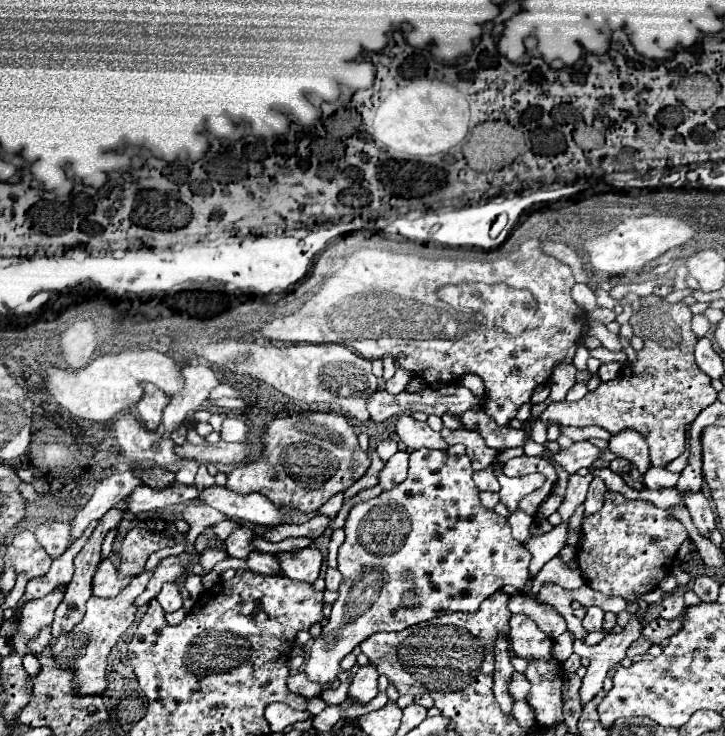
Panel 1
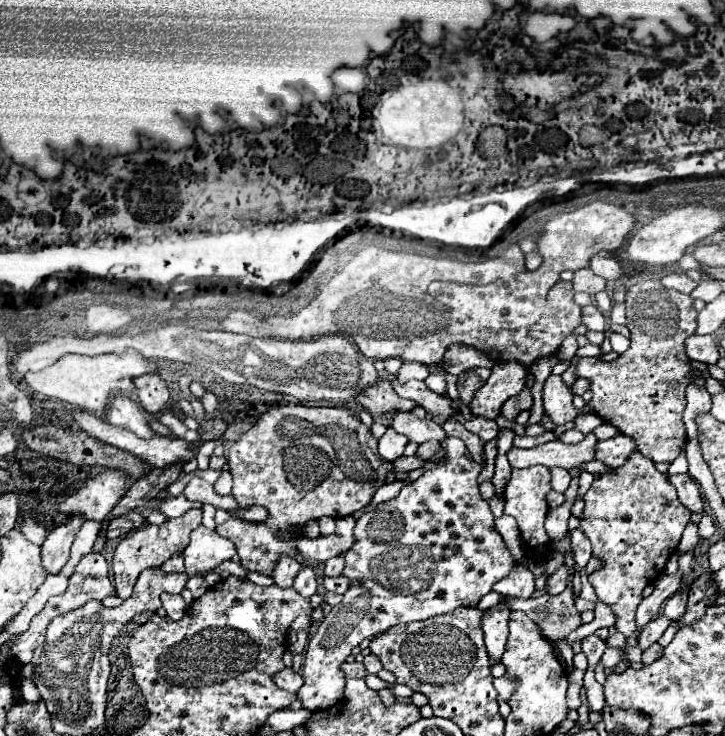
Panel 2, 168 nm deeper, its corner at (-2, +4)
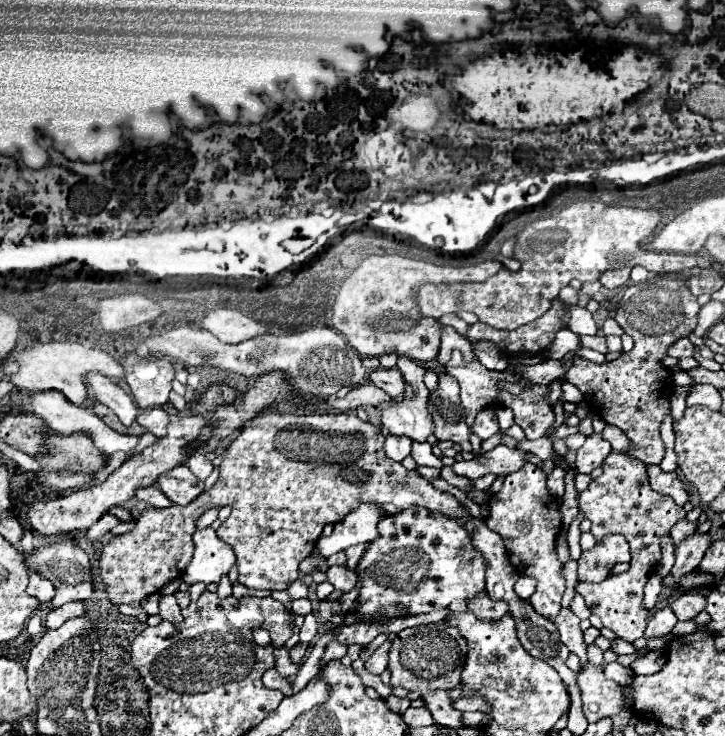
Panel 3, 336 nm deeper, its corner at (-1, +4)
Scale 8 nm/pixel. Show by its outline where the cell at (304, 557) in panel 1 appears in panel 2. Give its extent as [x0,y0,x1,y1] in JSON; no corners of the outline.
[293,567,317,599]

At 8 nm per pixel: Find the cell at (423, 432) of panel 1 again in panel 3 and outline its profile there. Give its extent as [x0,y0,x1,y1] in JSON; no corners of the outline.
[382,397,434,443]

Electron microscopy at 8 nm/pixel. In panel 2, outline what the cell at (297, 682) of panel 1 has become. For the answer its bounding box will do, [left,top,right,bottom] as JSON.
[273,669,303,693]

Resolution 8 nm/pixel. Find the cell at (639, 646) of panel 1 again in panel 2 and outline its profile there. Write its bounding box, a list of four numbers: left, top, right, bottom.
[639,615,671,649]

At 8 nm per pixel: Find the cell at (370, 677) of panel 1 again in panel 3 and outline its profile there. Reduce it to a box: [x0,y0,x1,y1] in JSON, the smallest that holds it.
[364,641,390,675]

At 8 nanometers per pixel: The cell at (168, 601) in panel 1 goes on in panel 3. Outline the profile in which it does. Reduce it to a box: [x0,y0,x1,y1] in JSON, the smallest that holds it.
[160,595,182,623]

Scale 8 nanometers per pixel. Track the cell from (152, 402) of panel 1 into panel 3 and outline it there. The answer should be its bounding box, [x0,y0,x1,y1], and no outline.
[124,353,174,409]

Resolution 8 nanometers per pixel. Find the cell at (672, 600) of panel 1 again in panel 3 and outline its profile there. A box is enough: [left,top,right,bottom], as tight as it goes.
[670,591,706,621]

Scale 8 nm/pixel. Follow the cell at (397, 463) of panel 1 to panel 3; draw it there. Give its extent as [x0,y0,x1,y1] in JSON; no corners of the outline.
[410,443,442,469]

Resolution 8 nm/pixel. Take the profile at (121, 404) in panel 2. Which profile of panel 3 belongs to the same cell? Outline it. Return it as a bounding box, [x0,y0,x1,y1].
[88,373,140,427]

